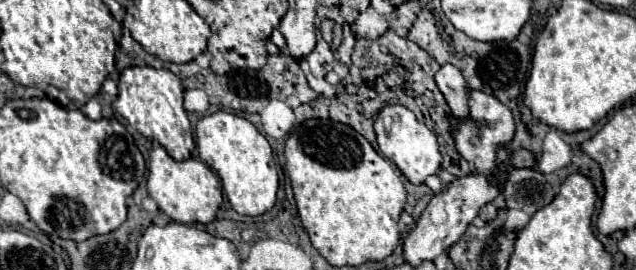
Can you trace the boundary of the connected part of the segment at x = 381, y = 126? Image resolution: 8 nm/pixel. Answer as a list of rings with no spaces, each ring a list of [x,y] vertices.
[[[385,105],[375,119],[375,133],[377,133],[379,152],[389,161],[393,161],[411,183],[415,185],[423,183],[425,177],[435,175],[437,169],[441,167],[443,157],[435,133],[429,131],[429,127],[425,127],[425,123],[421,123],[407,107]]]

